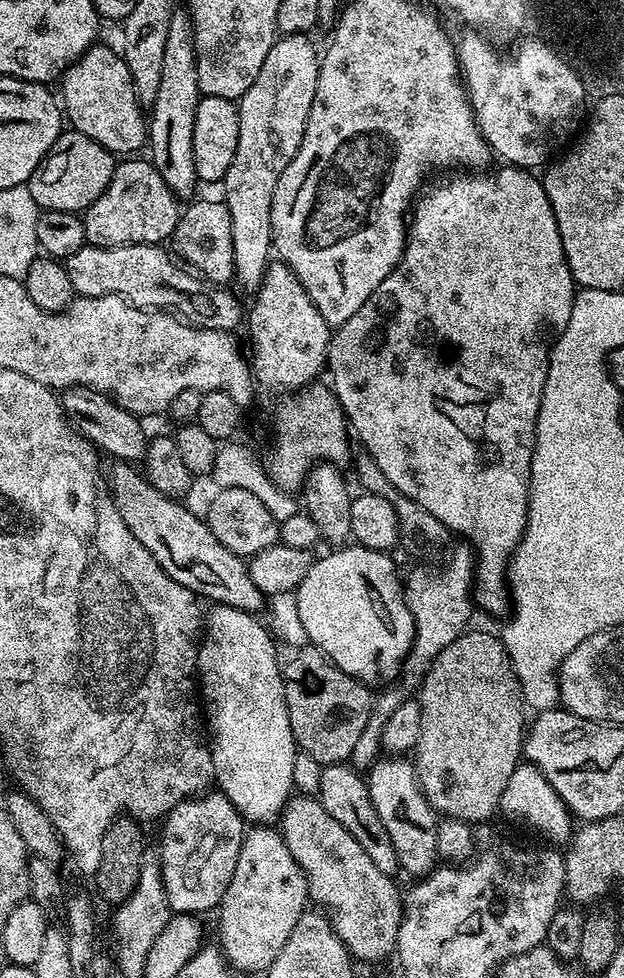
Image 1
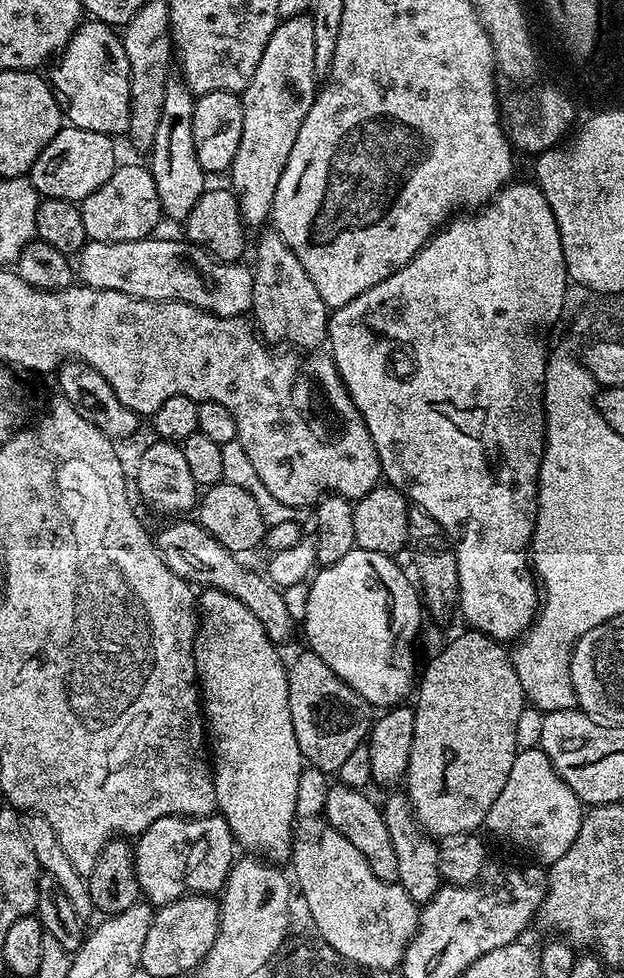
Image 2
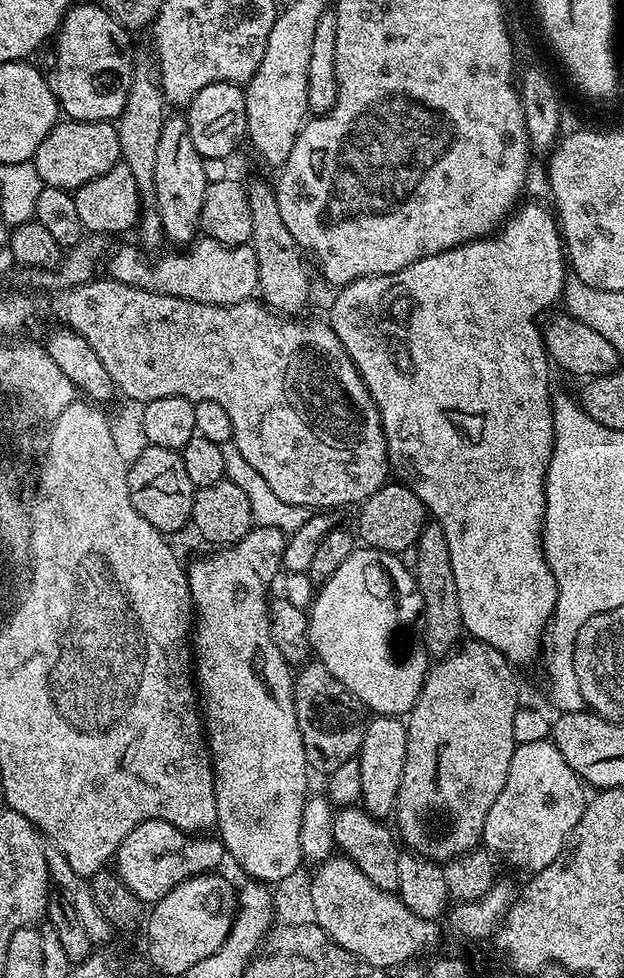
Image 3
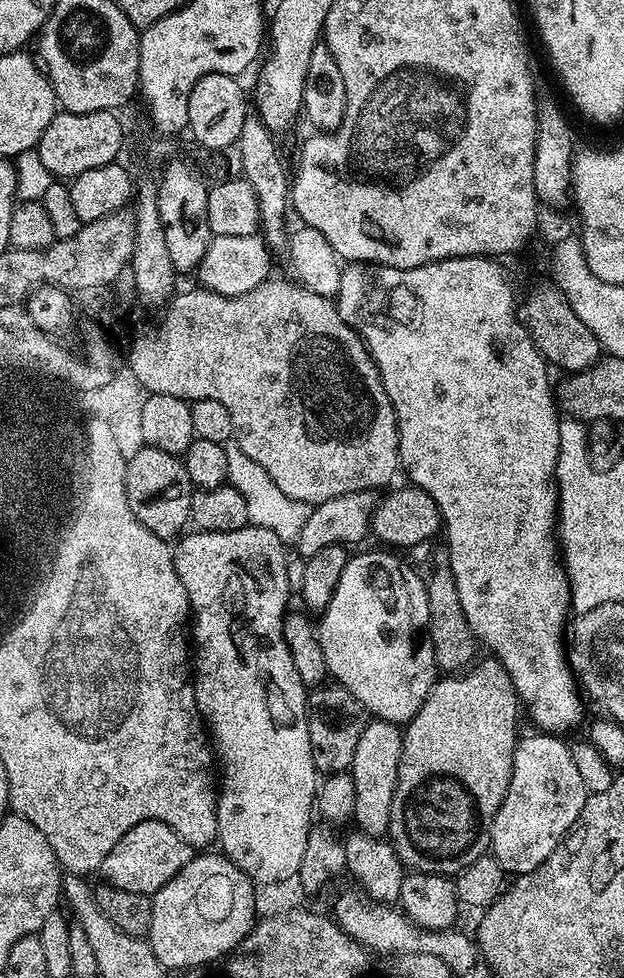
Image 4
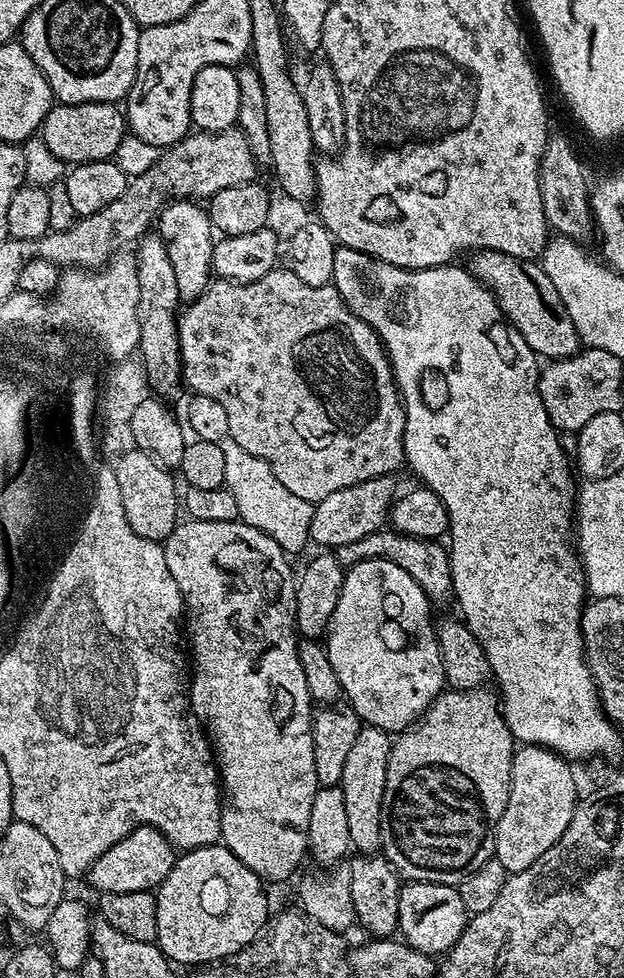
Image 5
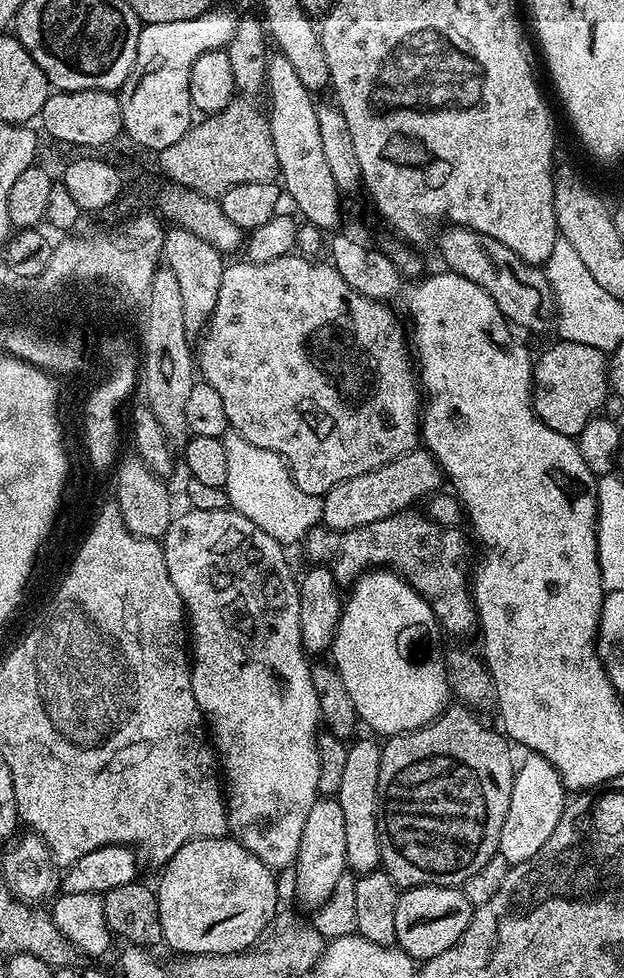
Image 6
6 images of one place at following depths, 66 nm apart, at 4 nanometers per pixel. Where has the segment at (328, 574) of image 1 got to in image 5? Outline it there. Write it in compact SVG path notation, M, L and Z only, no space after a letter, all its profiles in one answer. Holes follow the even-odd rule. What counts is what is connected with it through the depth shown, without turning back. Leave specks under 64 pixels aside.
M363 560L345 571L338 606L334 606L332 621L328 624L326 647L330 663L334 665L334 674L338 674L340 679L341 693L346 700L348 696L347 703L365 725L389 734L399 734L415 724L432 701L445 691L444 667L431 607L433 605L422 586L418 586L418 582L414 582L414 578L394 562Z

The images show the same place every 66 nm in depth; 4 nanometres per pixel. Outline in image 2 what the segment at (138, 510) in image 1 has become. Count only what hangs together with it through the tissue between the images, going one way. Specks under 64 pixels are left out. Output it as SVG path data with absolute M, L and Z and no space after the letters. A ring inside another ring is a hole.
M173 519L160 533L158 531L155 533L154 539L157 550L170 566L170 570L174 570L174 574L178 574L193 586L217 588L241 600L252 611L254 618L258 618L258 622L262 622L262 626L273 644L283 646L291 638L292 631L295 628L297 631L297 621L292 619L287 609L283 591L271 584L261 573L259 576L258 573L243 568L236 561L239 560L237 553L227 549L222 542L216 541L195 519Z

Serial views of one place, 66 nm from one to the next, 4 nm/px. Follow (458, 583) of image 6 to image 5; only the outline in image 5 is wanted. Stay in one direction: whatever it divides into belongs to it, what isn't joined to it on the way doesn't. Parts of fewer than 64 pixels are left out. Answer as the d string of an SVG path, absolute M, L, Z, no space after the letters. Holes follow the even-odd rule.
M381 530L366 534L366 538L358 538L358 542L350 542L346 546L335 549L334 555L345 566L351 566L363 560L394 562L398 566L402 566L402 570L406 570L406 574L410 574L410 578L414 578L414 582L418 582L418 586L422 586L429 601L437 602L436 600L444 600L447 596L449 599L453 595L452 561L449 549L445 545L443 548L442 544L435 539L406 536L395 530Z

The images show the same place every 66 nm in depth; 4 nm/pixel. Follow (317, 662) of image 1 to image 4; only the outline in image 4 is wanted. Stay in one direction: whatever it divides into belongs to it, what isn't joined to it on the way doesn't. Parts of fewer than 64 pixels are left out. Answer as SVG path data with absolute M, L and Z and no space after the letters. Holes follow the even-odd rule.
M328 682L323 686L313 687L308 692L308 729L317 773L331 774L351 769L354 749L358 746L358 738L362 738L365 723L366 713L363 706L339 684Z

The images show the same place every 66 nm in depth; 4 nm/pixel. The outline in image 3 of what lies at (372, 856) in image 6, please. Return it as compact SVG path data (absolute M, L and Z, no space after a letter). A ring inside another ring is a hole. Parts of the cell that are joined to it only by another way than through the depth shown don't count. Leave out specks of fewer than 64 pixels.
M373 715L366 726L358 753L362 770L360 804L376 820L387 821L393 815L398 790L402 786L402 766L406 766L408 725L399 716Z

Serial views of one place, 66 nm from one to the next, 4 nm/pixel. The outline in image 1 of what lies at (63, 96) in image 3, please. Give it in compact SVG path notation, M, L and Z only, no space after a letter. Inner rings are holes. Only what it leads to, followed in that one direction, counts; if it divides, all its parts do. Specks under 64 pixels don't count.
M103 42L93 44L75 64L64 71L59 84L67 123L69 120L72 123L69 125L75 131L86 134L86 138L94 138L94 142L113 154L136 154L140 147L145 147L148 134L146 116L134 94L130 70L117 49L115 52L107 48Z

